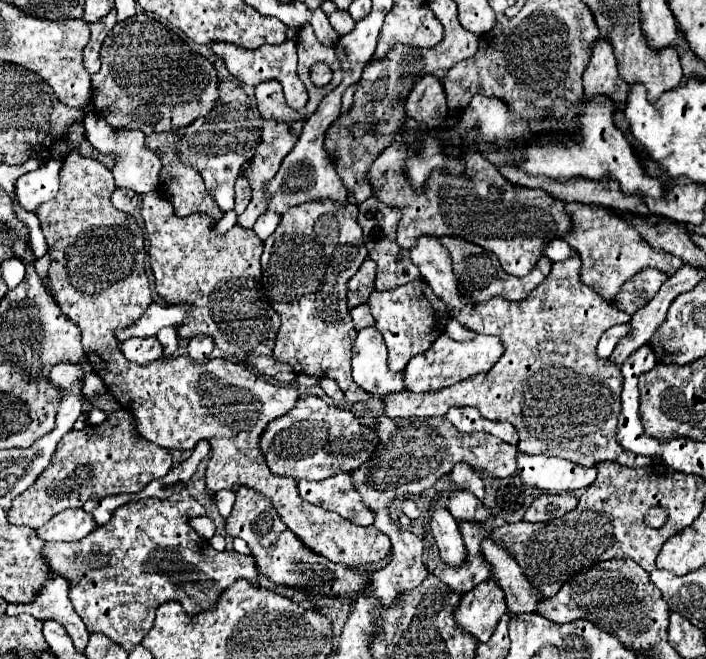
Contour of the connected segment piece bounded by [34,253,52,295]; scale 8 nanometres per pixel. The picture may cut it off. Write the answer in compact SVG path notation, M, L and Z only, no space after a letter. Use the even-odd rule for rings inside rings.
M46 253L44 257L40 257L40 259L36 259L34 261L34 267L36 267L36 273L40 275L40 279L44 281L44 285L46 285L46 291L52 295L52 291L50 291L50 283L48 283L48 269L50 269L50 253Z

